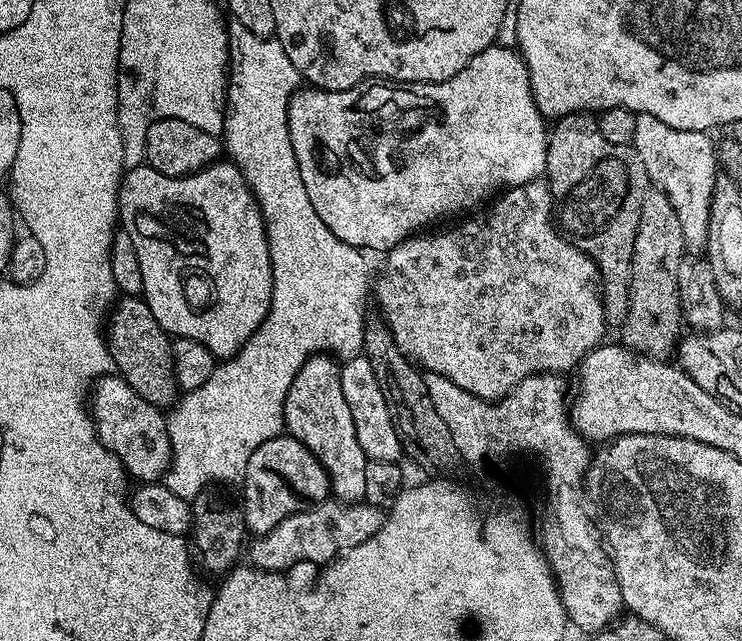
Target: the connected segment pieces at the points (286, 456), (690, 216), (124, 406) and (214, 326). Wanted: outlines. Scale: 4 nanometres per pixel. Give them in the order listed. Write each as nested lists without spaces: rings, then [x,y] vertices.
[[[281,434],[262,442],[254,454],[250,454],[242,477],[244,496],[244,526],[249,533],[263,534],[274,530],[278,522],[299,512],[306,512],[315,504],[329,499],[328,475],[326,470],[310,454],[310,450],[287,434]]]
[[[636,115],[632,147],[646,166],[649,181],[670,198],[682,225],[685,247],[691,251],[708,243],[709,210],[718,175],[718,152],[710,137],[705,132],[674,130],[654,115]]]
[[[109,374],[99,377],[91,389],[90,411],[98,438],[124,463],[133,481],[156,482],[163,477],[172,463],[172,443],[165,413],[159,407],[144,401],[119,374]]]
[[[142,163],[137,168],[125,171],[120,182],[120,198],[118,201],[118,220],[122,225],[122,231],[130,236],[133,242],[134,252],[140,260],[143,293],[142,299],[148,304],[150,314],[157,319],[162,331],[167,332],[172,338],[193,340],[204,344],[217,358],[235,356],[250,337],[256,333],[258,326],[263,322],[270,298],[272,297],[272,263],[270,262],[270,250],[268,249],[268,233],[264,217],[260,214],[260,206],[254,199],[254,193],[247,184],[237,182],[228,185],[226,181],[200,180],[204,178],[177,178],[167,176],[158,170],[154,170],[148,163]]]

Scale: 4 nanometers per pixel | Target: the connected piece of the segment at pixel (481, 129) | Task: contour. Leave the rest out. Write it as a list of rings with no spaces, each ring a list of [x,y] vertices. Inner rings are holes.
[[[497,46],[490,47],[484,52],[479,52],[476,57],[469,62],[468,67],[464,68],[458,74],[454,74],[449,80],[439,80],[433,84],[427,82],[365,82],[355,84],[350,90],[342,90],[341,92],[326,92],[323,88],[313,88],[311,86],[301,87],[292,95],[292,101],[288,103],[288,129],[290,130],[290,142],[294,146],[294,158],[298,158],[298,170],[302,174],[302,182],[306,186],[306,194],[310,194],[310,202],[314,202],[314,210],[318,210],[318,218],[322,218],[322,222],[326,222],[326,226],[330,226],[330,230],[342,242],[346,242],[350,246],[361,250],[369,250],[368,248],[381,248],[387,250],[393,248],[395,244],[401,244],[403,240],[409,236],[419,233],[427,224],[432,224],[435,220],[440,220],[443,216],[452,216],[455,212],[460,212],[463,208],[472,208],[475,204],[480,204],[484,199],[489,199],[488,191],[492,194],[499,193],[501,189],[516,188],[519,184],[525,184],[531,180],[543,177],[545,175],[544,167],[546,166],[546,150],[548,149],[549,129],[546,127],[546,118],[538,110],[538,106],[532,97],[532,87],[530,86],[530,78],[528,77],[528,67],[520,58],[520,53],[516,48],[501,48]]]

